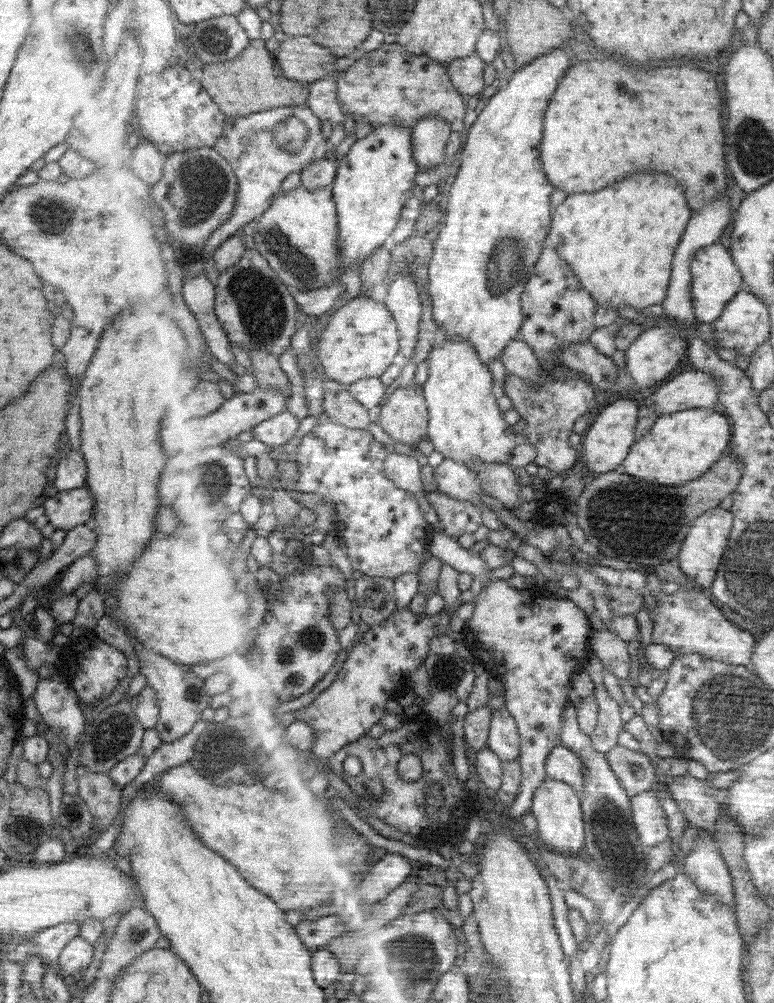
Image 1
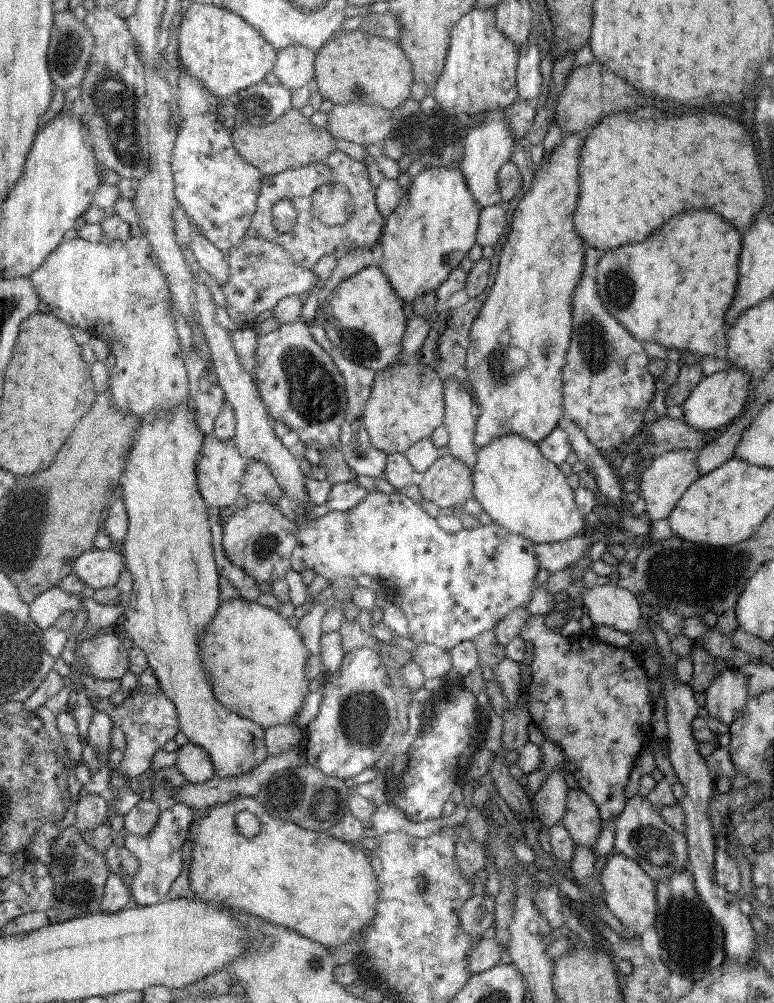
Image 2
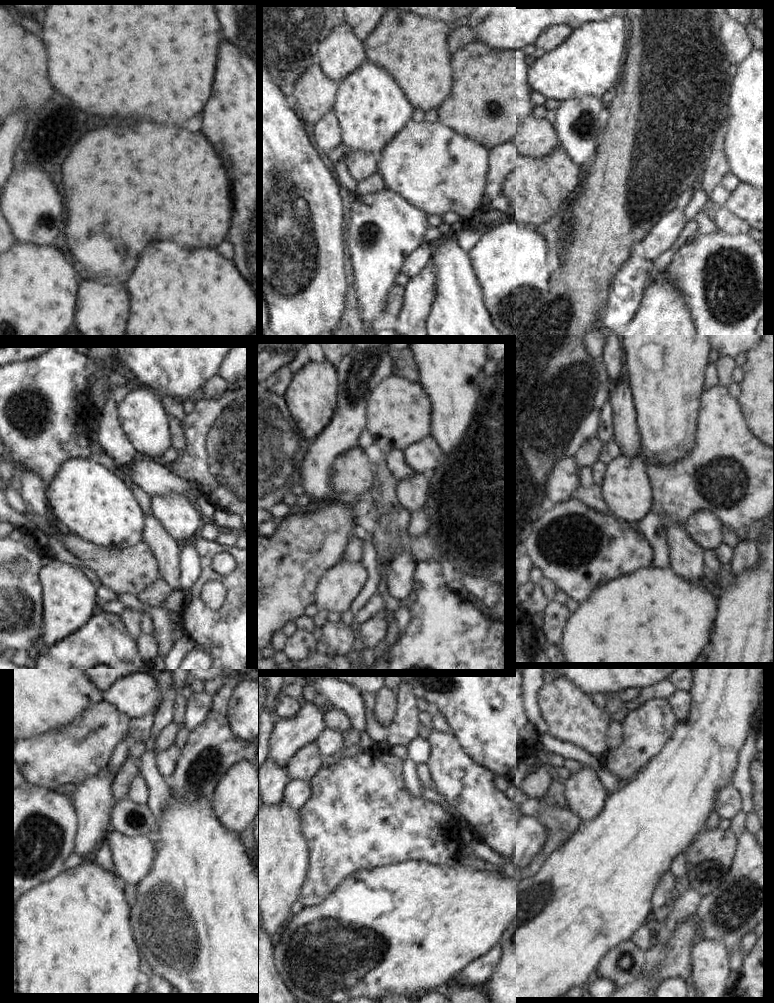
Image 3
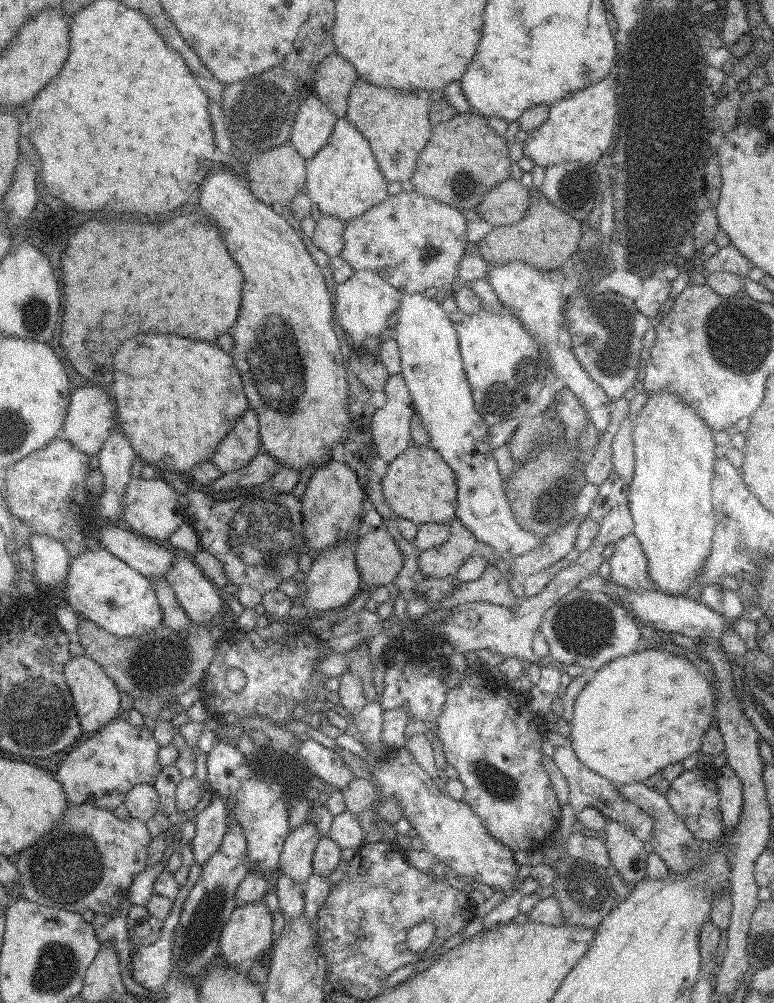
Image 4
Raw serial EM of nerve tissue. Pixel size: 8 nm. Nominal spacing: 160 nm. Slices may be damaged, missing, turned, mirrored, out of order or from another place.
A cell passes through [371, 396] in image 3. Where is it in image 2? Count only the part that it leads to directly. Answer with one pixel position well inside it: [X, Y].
[406, 404]

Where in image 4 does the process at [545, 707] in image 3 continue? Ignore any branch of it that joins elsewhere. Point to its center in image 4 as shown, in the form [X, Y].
[587, 790]

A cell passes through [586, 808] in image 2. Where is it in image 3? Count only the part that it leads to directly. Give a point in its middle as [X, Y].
[289, 735]

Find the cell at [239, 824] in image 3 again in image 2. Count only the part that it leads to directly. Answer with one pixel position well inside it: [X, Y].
[630, 894]

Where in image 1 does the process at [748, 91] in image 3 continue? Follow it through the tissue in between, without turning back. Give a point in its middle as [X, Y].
[36, 115]

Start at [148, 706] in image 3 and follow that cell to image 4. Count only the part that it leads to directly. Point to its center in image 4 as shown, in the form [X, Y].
[141, 803]

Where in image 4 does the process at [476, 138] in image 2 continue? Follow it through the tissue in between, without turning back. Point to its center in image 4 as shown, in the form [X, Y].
[364, 303]

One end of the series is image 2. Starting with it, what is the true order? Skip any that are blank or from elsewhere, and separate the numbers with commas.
2, 1, 4, 3

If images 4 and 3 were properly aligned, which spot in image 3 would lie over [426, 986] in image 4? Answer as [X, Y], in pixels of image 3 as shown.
[386, 906]

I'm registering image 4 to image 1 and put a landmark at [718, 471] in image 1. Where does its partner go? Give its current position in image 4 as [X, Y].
[71, 614]

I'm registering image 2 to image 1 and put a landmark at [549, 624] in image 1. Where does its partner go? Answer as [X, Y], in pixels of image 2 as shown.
[604, 686]

